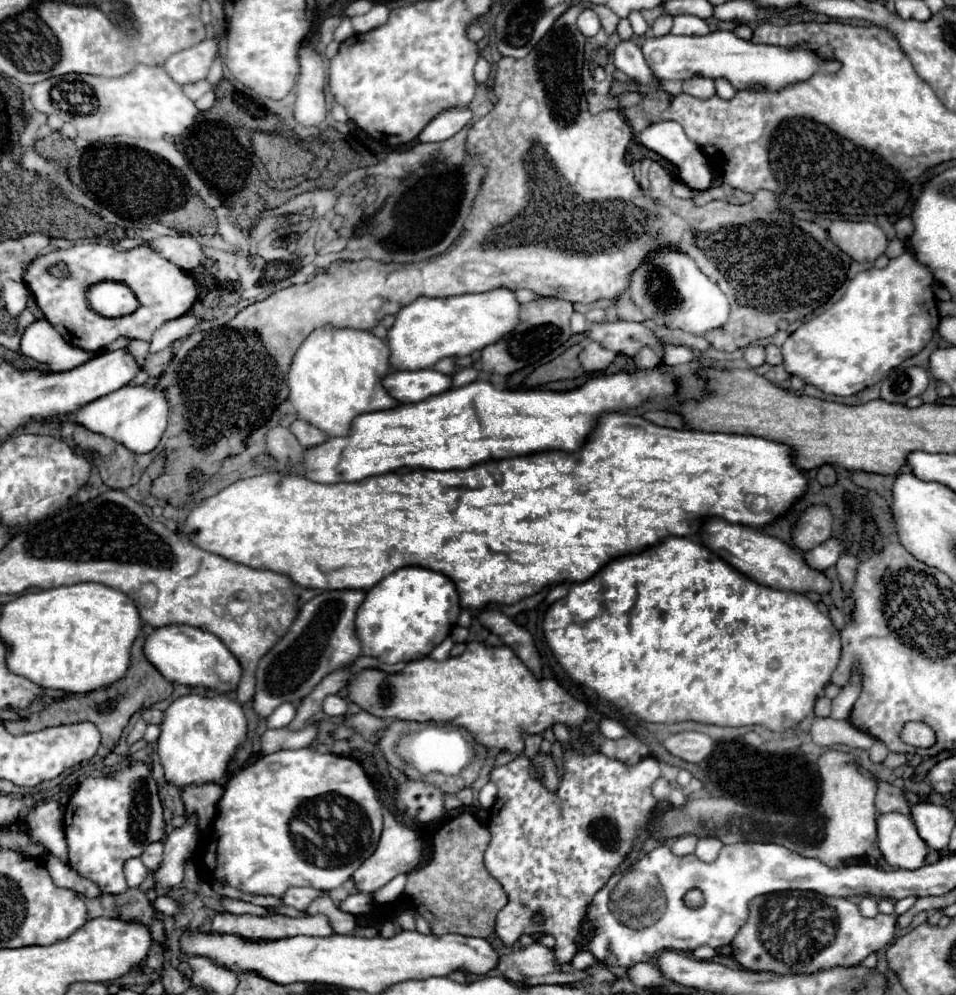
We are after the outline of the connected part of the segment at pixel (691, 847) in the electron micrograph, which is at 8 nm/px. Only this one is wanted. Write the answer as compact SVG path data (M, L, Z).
M689 835L689 837L679 837L679 839L675 839L673 843L669 843L669 847L671 847L671 851L673 851L675 855L691 855L691 853L695 851L697 841L699 841L699 837L693 837L693 835Z

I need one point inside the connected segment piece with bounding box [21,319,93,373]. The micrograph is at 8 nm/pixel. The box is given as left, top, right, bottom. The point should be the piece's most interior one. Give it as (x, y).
(41, 342)

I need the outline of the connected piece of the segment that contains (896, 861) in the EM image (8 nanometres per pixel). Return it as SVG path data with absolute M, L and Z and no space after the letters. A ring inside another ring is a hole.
M901 813L877 817L877 843L885 861L897 869L919 869L929 853L915 823Z

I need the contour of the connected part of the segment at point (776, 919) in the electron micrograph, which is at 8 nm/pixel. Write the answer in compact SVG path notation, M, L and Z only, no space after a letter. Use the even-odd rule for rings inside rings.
M785 891L761 895L753 901L751 913L747 923L739 929L739 933L733 939L733 955L737 963L741 963L749 971L775 971L775 973L815 973L821 969L829 969L835 965L857 965L867 955L877 953L879 949L885 949L895 939L895 915L877 915L873 919L867 919L859 913L859 907L849 899L839 897L825 897L817 893L795 893L795 901L785 897Z

